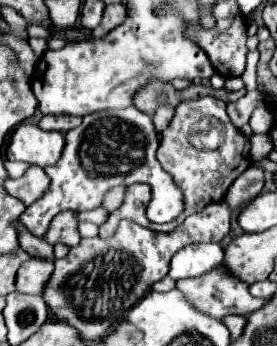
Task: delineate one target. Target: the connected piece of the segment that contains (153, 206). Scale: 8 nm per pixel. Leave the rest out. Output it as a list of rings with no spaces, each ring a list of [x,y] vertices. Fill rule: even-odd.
[[[133,105],[127,109],[103,109],[83,117],[83,123],[65,133],[65,149],[61,159],[47,167],[45,173],[51,179],[49,189],[27,207],[21,215],[23,225],[37,237],[45,237],[51,219],[61,211],[87,211],[101,205],[103,195],[117,185],[149,183],[153,187],[153,197],[147,207],[147,219],[153,223],[167,223],[183,211],[181,191],[171,183],[171,177],[159,165],[155,153],[159,147],[159,137],[155,133],[149,115],[141,113]]]

